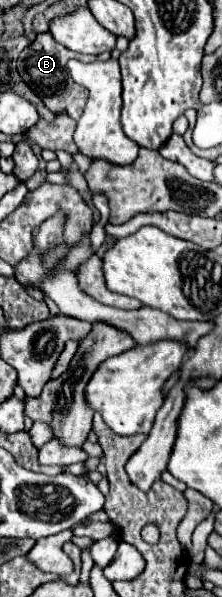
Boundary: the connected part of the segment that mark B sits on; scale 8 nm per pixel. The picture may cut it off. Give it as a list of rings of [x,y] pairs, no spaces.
[[[43,32],[43,34],[37,34],[35,42],[23,50],[17,58],[17,72],[21,74],[23,82],[43,100],[43,104],[53,112],[53,114],[67,114],[71,116],[73,120],[79,120],[79,116],[83,114],[83,108],[85,108],[85,102],[89,98],[89,92],[87,88],[75,84],[67,72],[67,62],[75,58],[75,60],[81,60],[81,62],[95,62],[95,60],[109,60],[111,54],[105,52],[105,54],[99,54],[99,56],[87,56],[87,54],[75,54],[71,52],[69,48],[63,48],[59,42],[53,40],[53,36],[49,32]]]

